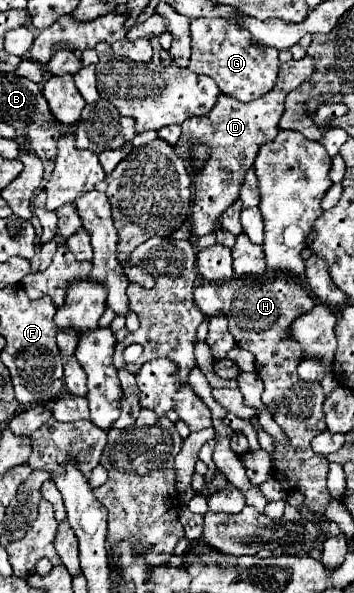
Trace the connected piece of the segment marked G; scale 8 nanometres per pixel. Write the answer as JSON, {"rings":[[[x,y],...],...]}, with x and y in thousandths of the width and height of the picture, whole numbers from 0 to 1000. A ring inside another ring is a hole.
{"rings":[[[551,30],[540,34],[540,67],[534,118],[596,128],[630,159],[681,172],[709,172],[777,145],[788,88],[777,81],[715,78],[703,57],[692,57],[681,44],[658,44],[658,37],[636,30]]]}

